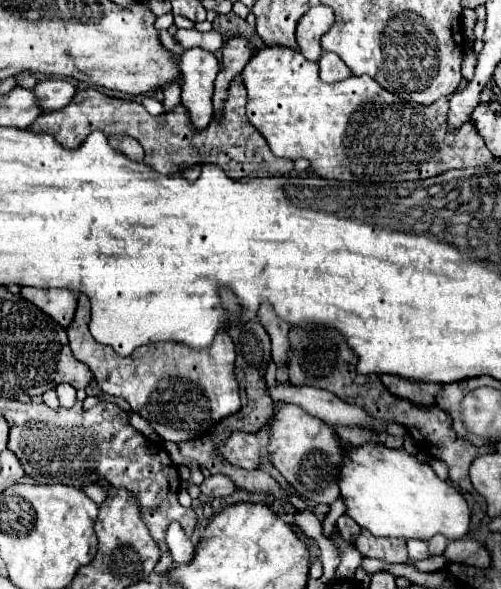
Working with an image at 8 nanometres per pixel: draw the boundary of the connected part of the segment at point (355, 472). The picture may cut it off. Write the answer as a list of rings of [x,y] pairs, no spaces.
[[[374,441],[354,449],[346,445],[346,463],[342,463],[342,471],[338,471],[338,487],[340,497],[346,503],[346,515],[376,537],[430,539],[436,533],[442,533],[448,539],[460,539],[470,529],[470,509],[462,493],[458,493],[448,481],[438,479],[428,463],[420,463],[418,457],[406,449],[388,449]]]

